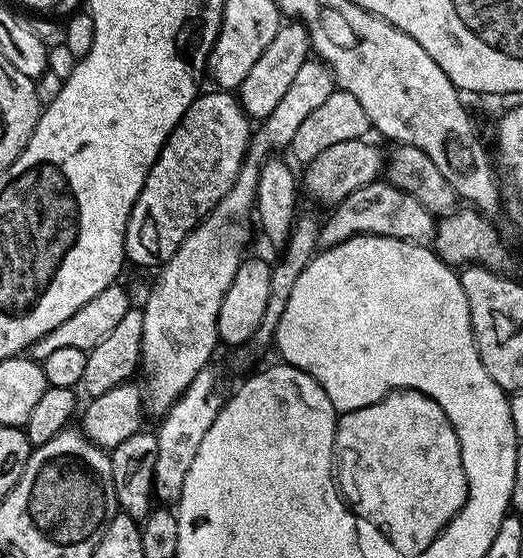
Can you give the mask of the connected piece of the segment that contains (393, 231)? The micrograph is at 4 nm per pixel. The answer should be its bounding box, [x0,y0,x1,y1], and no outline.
[319,178,436,249]

